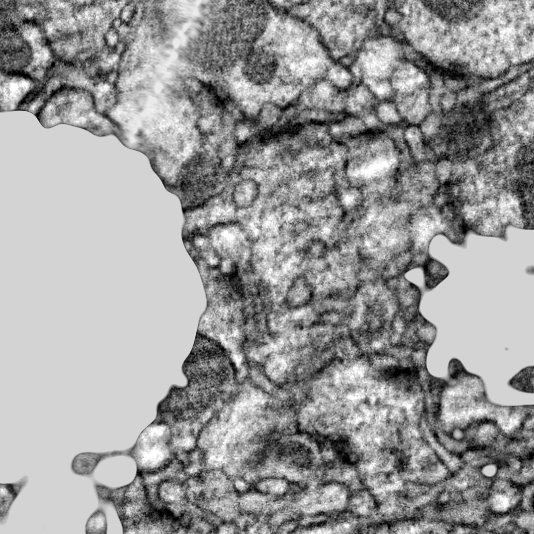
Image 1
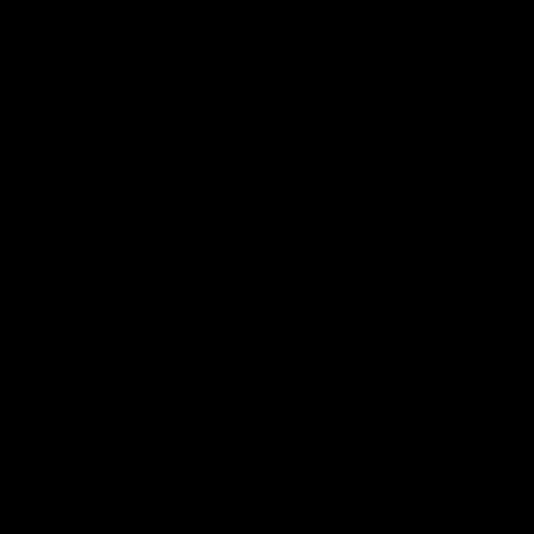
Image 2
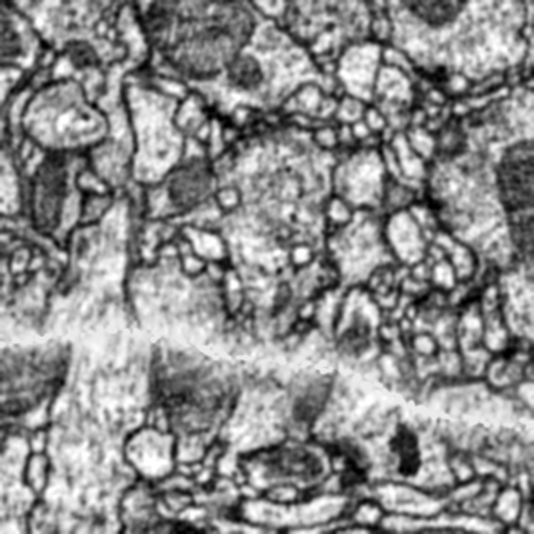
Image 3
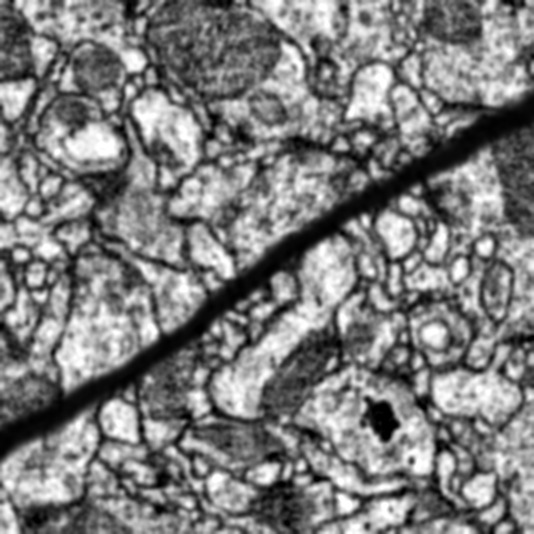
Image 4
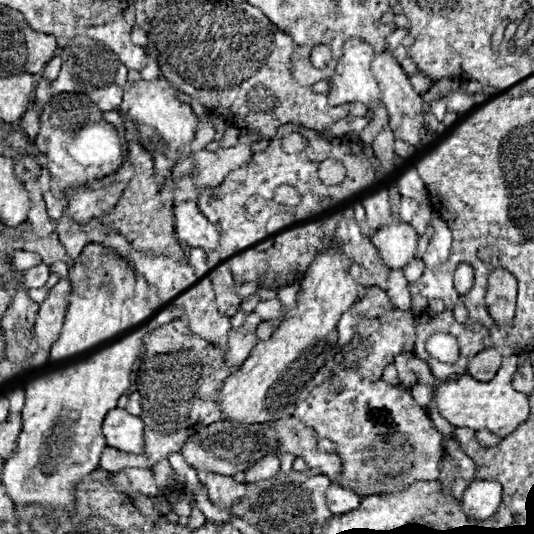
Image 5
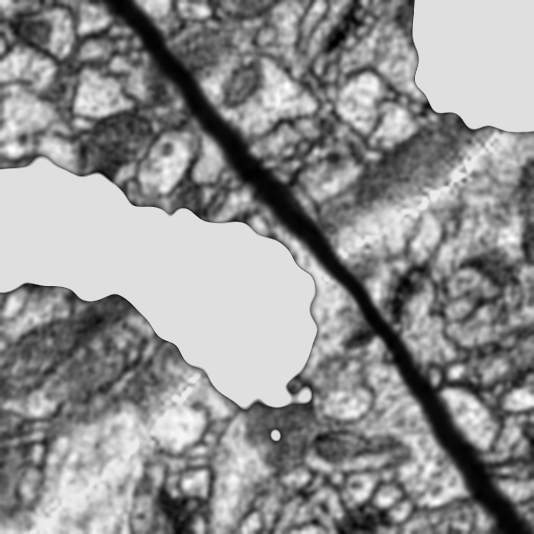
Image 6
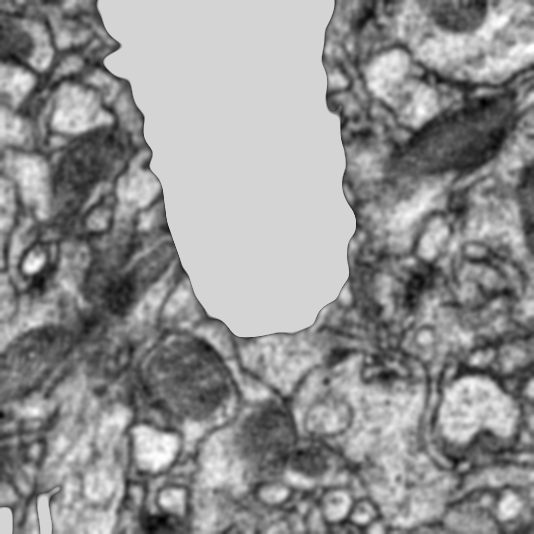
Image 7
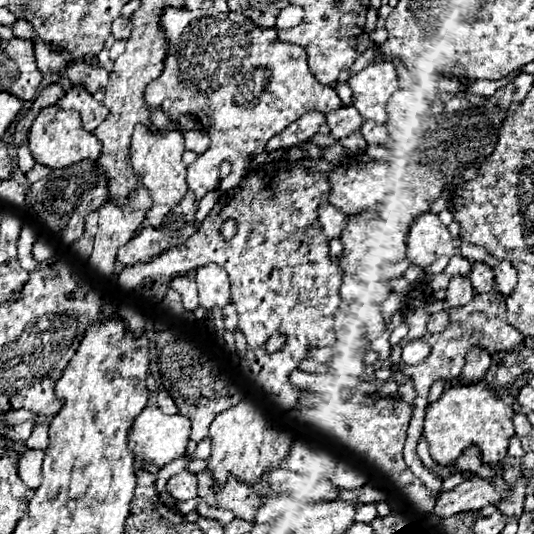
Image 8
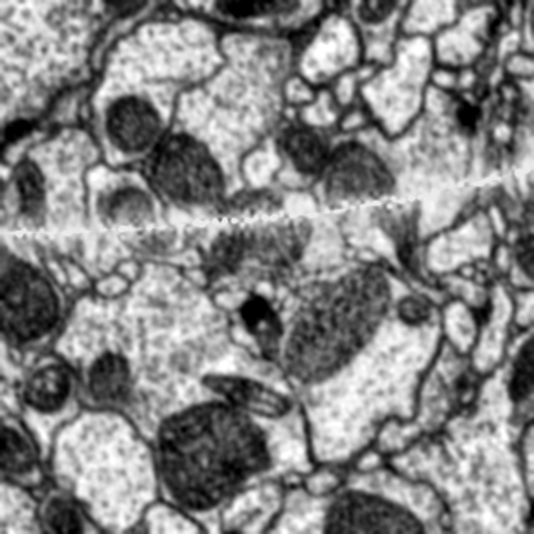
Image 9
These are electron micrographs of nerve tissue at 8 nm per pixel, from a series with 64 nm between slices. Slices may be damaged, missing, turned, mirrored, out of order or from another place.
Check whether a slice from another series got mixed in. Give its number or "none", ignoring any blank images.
9

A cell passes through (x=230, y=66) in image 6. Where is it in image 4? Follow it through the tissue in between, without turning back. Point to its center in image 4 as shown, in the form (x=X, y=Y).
(x=231, y=57)

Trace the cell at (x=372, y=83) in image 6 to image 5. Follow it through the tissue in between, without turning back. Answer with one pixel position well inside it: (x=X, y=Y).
(x=351, y=80)

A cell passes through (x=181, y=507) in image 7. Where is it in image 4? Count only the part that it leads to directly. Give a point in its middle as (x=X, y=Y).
(x=143, y=475)

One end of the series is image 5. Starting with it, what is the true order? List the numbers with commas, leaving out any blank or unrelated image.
5, 4, 3, 1, 8, 7, 6

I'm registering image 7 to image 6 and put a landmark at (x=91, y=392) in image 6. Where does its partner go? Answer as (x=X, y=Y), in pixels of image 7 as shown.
(x=87, y=394)

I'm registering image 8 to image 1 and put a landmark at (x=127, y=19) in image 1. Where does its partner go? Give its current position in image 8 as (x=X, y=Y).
(x=118, y=33)

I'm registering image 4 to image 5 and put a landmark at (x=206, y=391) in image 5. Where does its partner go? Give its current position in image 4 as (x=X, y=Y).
(x=200, y=379)

